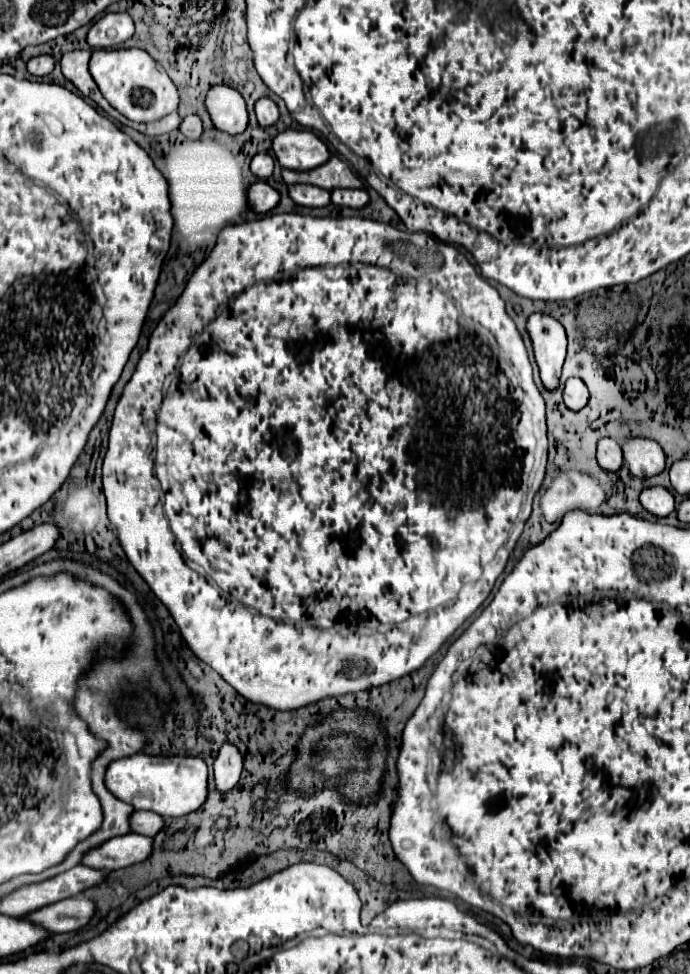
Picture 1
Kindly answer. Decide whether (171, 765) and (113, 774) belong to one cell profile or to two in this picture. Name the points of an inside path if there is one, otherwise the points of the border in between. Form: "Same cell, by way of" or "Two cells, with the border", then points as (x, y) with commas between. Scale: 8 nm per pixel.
Same cell, by way of (146, 773), (135, 770)

